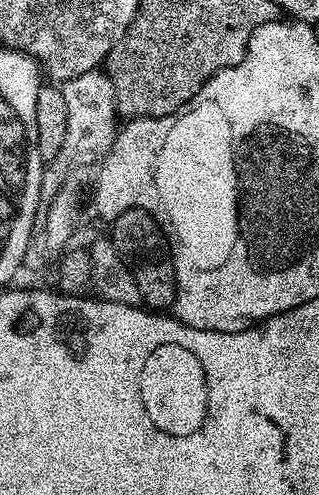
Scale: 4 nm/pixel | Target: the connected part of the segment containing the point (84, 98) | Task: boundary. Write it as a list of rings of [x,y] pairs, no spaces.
[[[96,69],[83,73],[80,77],[71,78],[61,86],[69,112],[65,145],[61,145],[61,153],[57,153],[57,157],[53,157],[53,161],[43,168],[39,205],[46,205],[52,200],[59,188],[60,180],[71,177],[75,171],[74,167],[87,167],[90,164],[93,167],[101,163],[112,148],[119,128],[113,85],[106,72]]]

